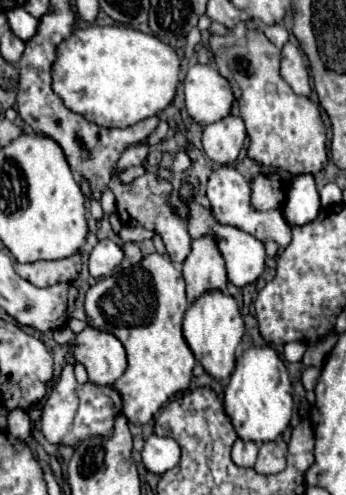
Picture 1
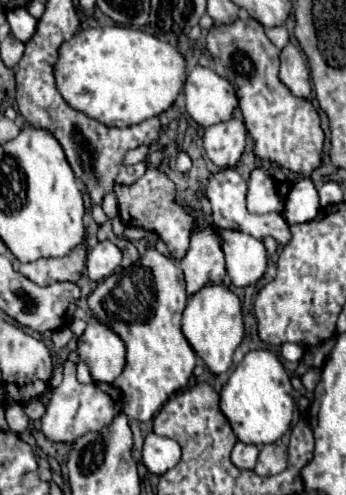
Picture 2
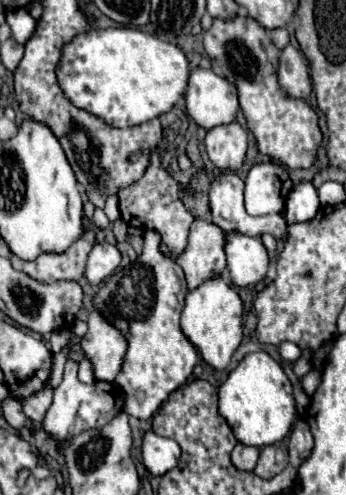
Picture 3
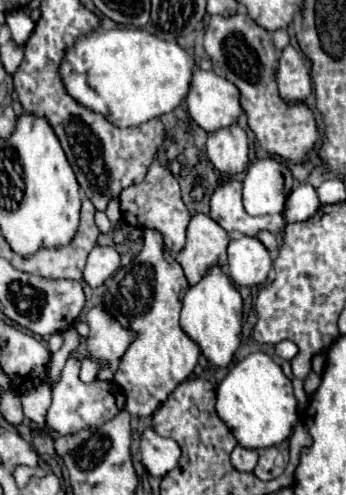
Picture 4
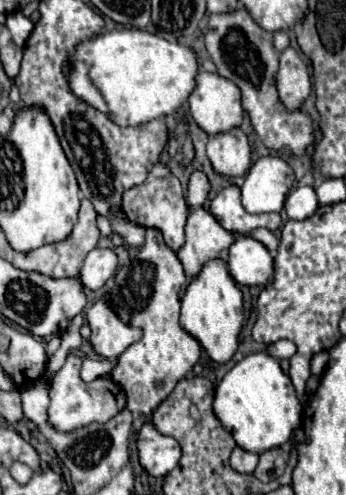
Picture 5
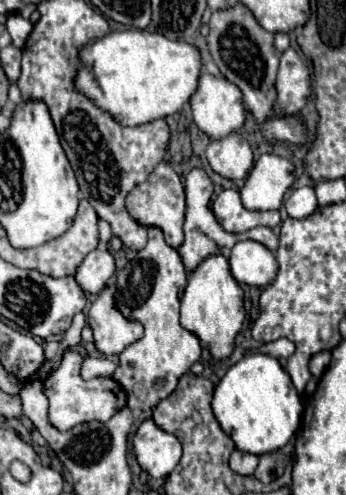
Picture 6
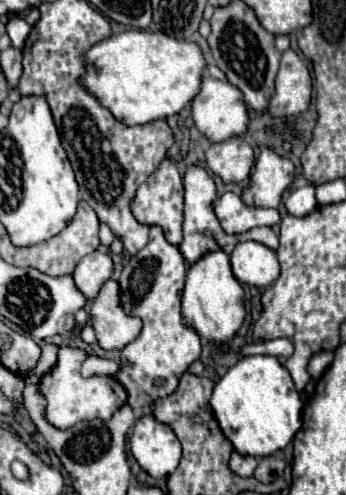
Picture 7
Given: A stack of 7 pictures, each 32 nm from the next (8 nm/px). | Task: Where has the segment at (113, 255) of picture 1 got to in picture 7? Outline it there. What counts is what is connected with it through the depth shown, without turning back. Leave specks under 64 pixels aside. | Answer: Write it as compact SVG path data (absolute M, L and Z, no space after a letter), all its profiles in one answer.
M92 252L76 264L76 270L72 274L74 284L86 300L92 300L98 294L100 284L104 284L104 280L112 276L112 266L112 258L102 252Z

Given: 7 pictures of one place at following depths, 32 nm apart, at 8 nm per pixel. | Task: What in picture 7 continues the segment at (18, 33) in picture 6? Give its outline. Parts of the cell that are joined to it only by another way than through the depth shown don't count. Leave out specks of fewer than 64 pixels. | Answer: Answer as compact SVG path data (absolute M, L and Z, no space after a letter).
M12 16L12 18L10 18L10 22L6 24L6 32L8 32L10 40L12 40L12 46L20 50L20 48L24 46L24 40L28 38L30 26L24 22L24 18L22 18L22 16Z

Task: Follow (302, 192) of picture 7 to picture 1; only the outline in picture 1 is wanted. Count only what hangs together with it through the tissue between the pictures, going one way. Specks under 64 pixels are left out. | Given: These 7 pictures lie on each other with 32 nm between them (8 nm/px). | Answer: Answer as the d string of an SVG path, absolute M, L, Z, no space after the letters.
M312 174L296 176L288 188L286 204L284 204L284 218L290 226L296 224L308 224L318 216L320 210L320 198L314 184Z

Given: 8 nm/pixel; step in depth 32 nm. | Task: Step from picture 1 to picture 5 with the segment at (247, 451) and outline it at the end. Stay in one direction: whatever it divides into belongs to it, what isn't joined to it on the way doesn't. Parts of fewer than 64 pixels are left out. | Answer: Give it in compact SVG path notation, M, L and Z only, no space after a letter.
M234 448L232 456L230 456L230 466L236 470L236 472L242 472L242 474L252 474L254 468L258 464L258 454L254 452L244 452L242 448Z

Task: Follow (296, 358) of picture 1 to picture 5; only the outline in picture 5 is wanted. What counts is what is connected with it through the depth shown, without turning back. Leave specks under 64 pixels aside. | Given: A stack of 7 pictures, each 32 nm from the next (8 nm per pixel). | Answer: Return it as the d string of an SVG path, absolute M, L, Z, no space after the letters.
M278 340L278 342L274 342L274 344L268 346L268 352L274 358L290 358L296 352L296 344L290 342L290 340Z

